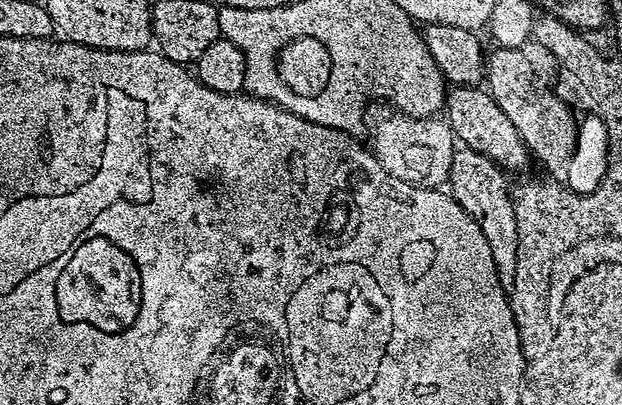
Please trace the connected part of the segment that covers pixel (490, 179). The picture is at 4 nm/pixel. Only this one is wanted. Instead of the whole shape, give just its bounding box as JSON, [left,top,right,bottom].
[447,147,518,283]

